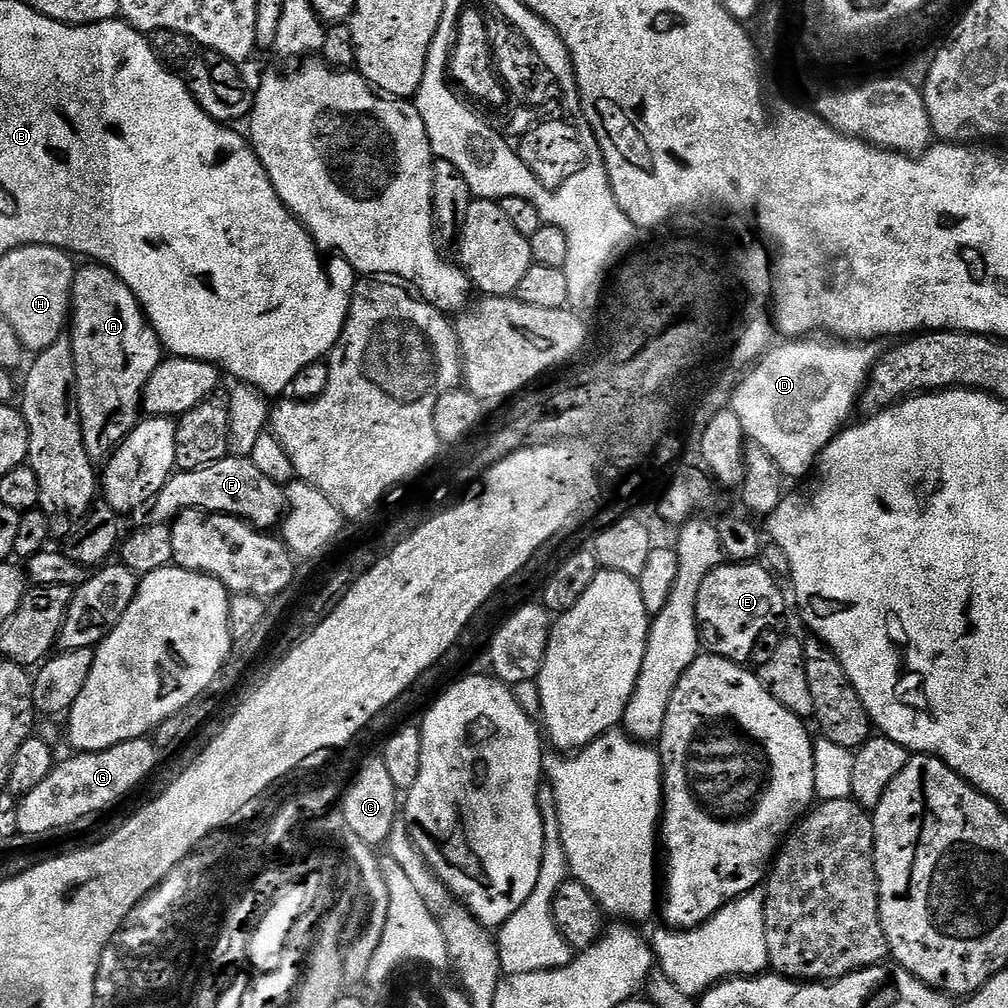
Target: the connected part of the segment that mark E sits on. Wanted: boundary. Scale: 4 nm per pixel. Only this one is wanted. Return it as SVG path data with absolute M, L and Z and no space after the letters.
M719 566L702 582L700 587L700 599L696 601L696 621L700 623L700 639L702 641L703 647L707 649L711 655L714 656L724 656L727 660L732 660L736 664L747 665L749 663L748 659L756 652L756 643L760 640L760 635L763 632L768 632L776 623L780 620L780 588L776 584L772 584L772 580L768 576L764 576L764 572L757 566Z

